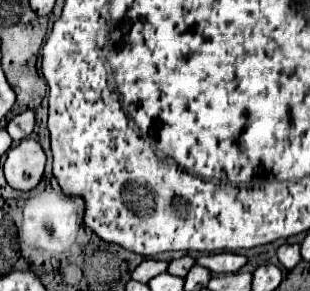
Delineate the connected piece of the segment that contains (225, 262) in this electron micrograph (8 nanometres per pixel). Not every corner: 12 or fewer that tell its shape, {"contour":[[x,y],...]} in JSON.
{"contour":[[205,253],[197,265],[213,275],[237,273],[247,259],[237,253]]}

